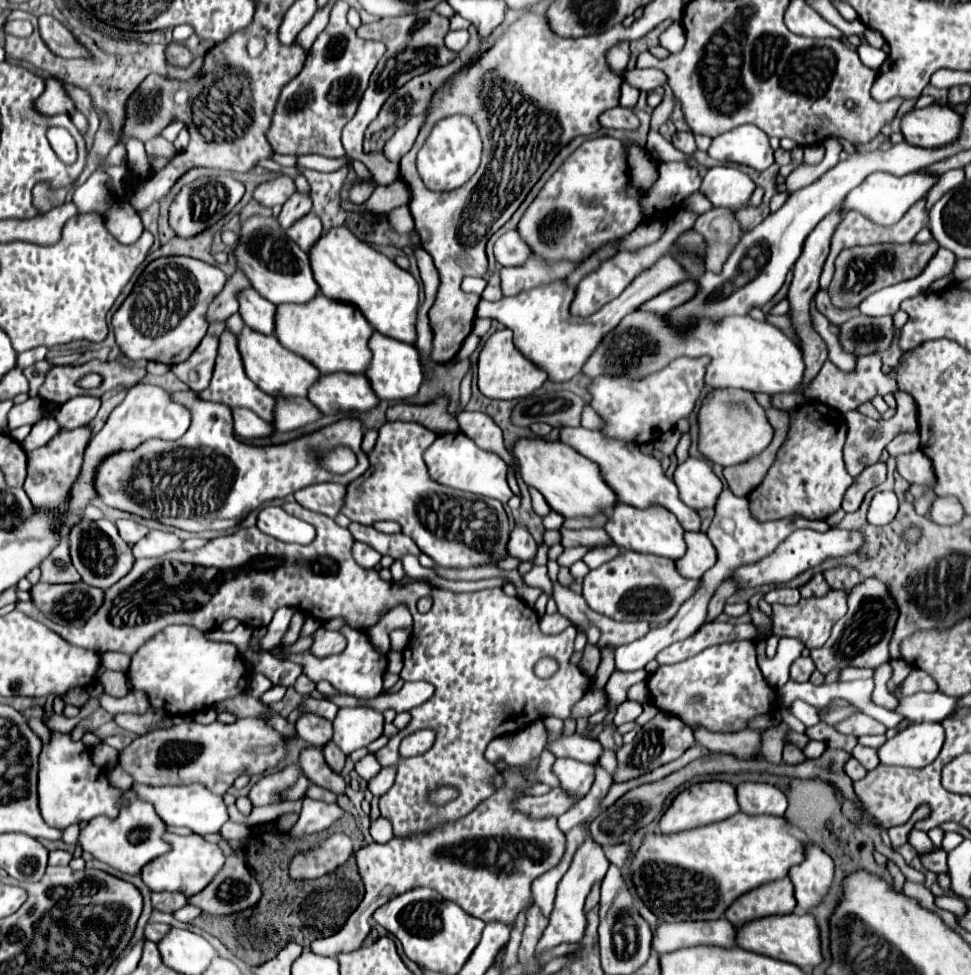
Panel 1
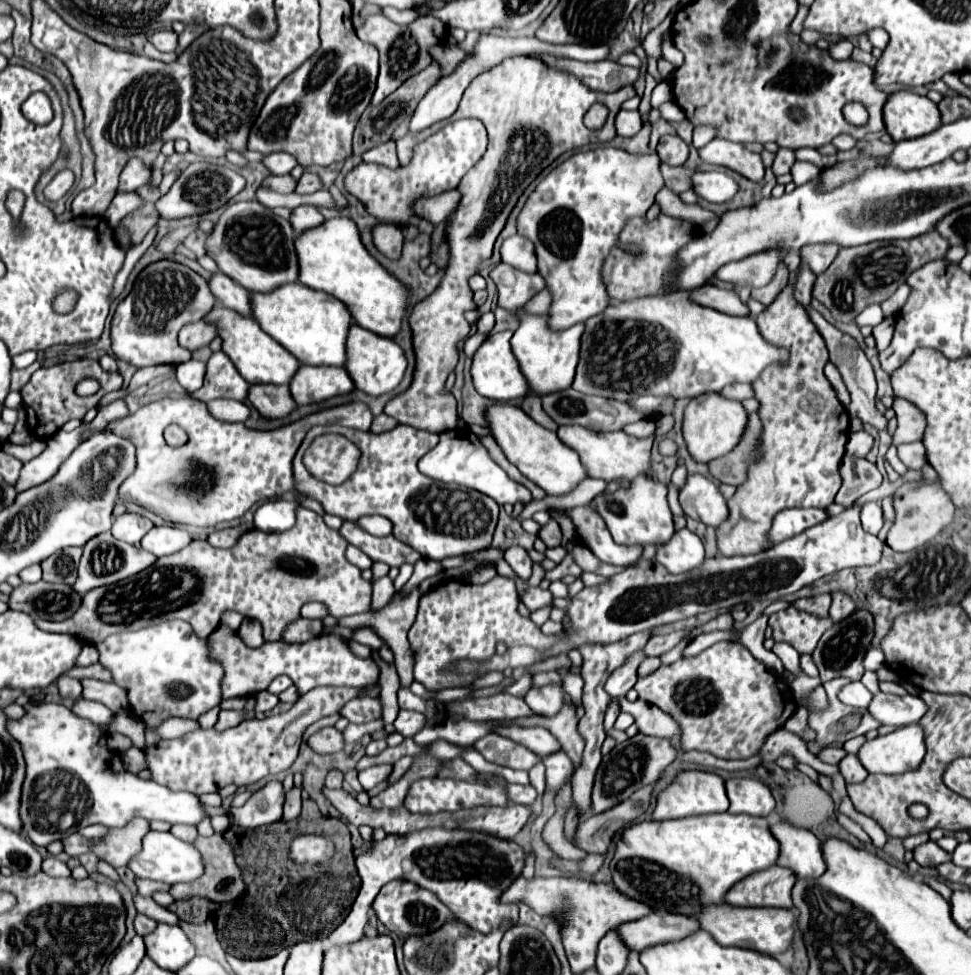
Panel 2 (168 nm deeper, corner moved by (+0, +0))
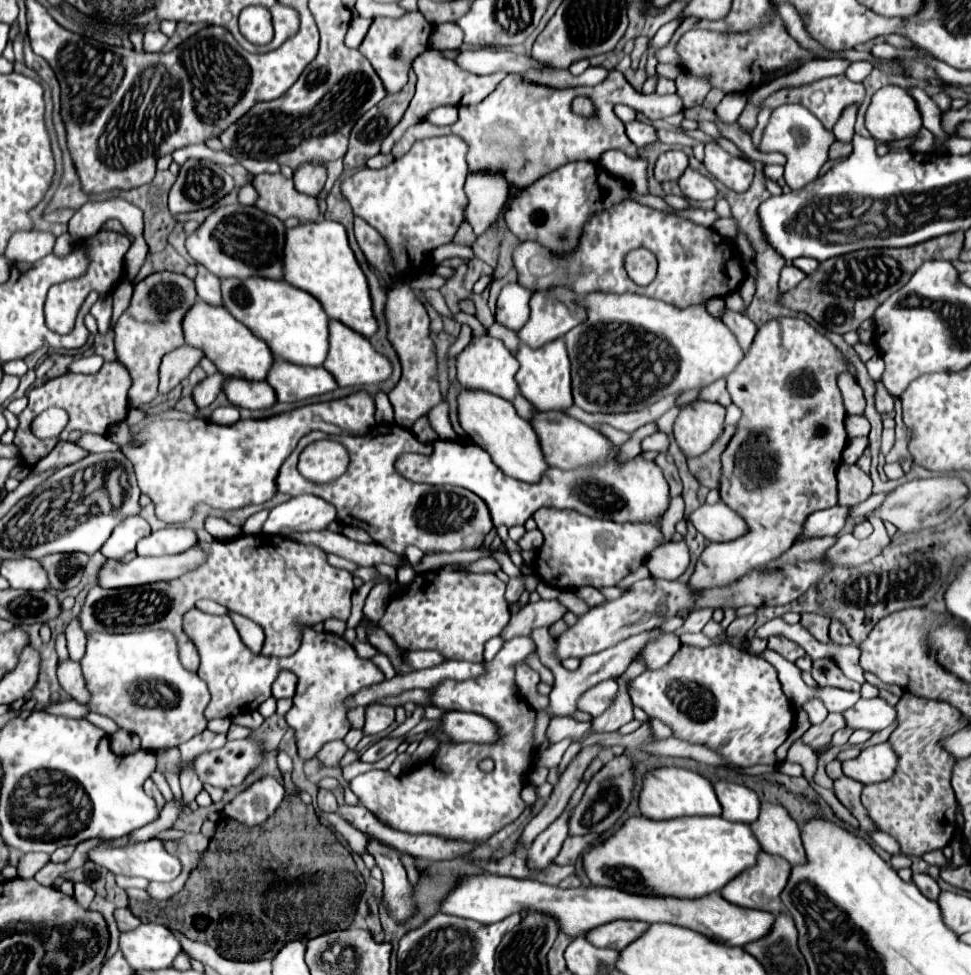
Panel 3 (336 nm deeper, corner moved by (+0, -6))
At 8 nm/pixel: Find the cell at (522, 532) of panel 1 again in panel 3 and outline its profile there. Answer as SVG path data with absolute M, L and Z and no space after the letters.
M521 574L519 578L511 578L511 580L507 582L507 592L505 592L507 602L509 602L509 604L517 602L519 596L523 594L523 590L525 590L525 576Z

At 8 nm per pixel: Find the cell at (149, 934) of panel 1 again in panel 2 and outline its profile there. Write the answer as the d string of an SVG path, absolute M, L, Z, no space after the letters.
M137 914L137 916L135 916L135 920L133 920L133 928L135 928L135 932L137 932L139 936L149 934L155 926L157 926L157 922L155 922L155 920L151 920L149 916L143 916L143 914Z

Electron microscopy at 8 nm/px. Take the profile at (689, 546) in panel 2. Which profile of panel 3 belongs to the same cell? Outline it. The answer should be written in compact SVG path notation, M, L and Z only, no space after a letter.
M685 540L667 542L663 546L657 546L649 554L645 564L653 576L665 578L665 580L677 580L689 568L691 552L689 552Z

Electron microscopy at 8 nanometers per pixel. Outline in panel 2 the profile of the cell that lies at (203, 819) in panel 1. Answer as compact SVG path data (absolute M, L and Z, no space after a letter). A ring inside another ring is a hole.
M43 702L31 706L23 718L9 720L9 732L21 742L27 762L21 786L21 830L35 846L63 840L91 824L121 828L131 818L145 818L195 826L207 816L199 806L199 796L173 792L153 780L141 780L137 774L131 774L123 766L121 756L107 748L103 730L95 722L75 716L63 704ZM73 786L85 786L85 814L65 814L65 794Z

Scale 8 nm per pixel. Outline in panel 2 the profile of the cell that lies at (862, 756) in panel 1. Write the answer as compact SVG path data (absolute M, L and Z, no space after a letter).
M847 754L847 756L839 762L839 770L841 770L841 776L843 776L845 784L863 782L863 780L867 778L867 770L861 766L861 762L857 760L855 754Z

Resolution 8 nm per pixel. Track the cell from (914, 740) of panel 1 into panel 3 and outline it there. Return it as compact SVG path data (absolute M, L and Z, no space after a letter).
M889 742L865 748L857 758L843 762L843 774L863 784L889 780L897 770L897 752Z

